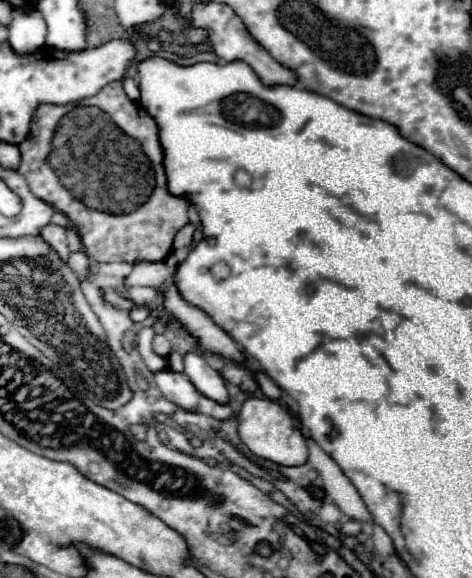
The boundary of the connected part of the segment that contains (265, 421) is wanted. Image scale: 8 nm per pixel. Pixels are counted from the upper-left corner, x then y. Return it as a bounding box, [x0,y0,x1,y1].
[239,398,307,466]

